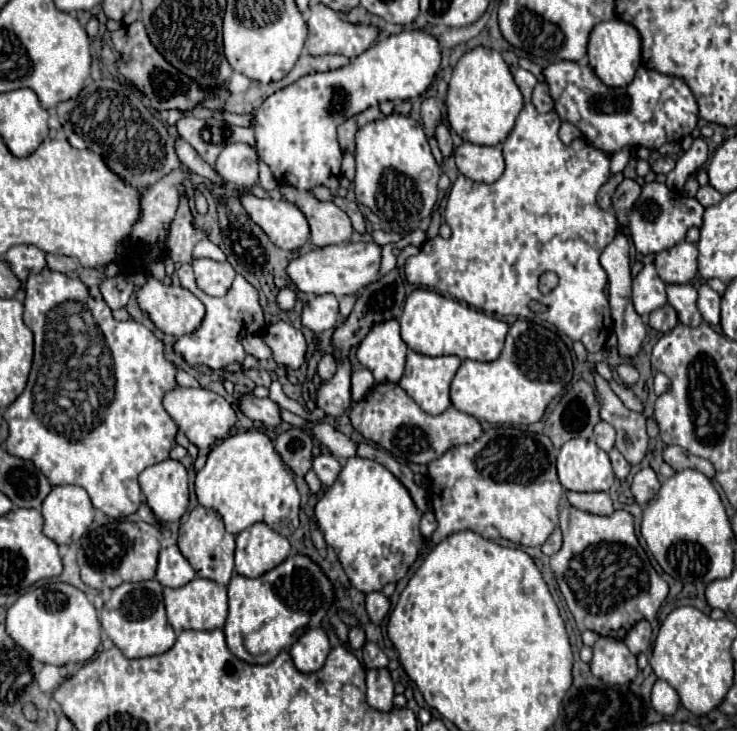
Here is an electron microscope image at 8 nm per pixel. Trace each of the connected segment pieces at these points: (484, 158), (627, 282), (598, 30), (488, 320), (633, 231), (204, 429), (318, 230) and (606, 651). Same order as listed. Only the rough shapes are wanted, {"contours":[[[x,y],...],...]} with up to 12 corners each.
{"contours":[[[463,142],[453,156],[459,172],[491,184],[505,170],[499,146]],[[617,230],[599,258],[609,278],[617,350],[635,358],[645,322],[631,302],[629,240]],[[623,20],[589,36],[589,66],[607,86],[627,86],[641,36]],[[415,288],[401,338],[425,356],[489,362],[507,324]],[[661,182],[643,186],[629,216],[641,254],[701,228],[705,208]],[[177,388],[163,404],[201,450],[227,438],[235,408],[205,388]],[[281,184],[285,200],[299,206],[319,248],[349,242],[349,216],[333,202]],[[599,636],[591,672],[609,684],[637,676],[623,640]]]}

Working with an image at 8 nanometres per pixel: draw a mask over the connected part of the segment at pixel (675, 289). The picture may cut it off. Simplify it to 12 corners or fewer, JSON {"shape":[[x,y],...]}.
{"shape":[[669,284],[667,300],[679,322],[699,326],[697,290],[691,284]]}

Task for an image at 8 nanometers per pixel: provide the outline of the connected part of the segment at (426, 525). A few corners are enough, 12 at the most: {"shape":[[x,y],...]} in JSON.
{"shape":[[433,512],[421,518],[421,532],[429,538],[437,528]]}

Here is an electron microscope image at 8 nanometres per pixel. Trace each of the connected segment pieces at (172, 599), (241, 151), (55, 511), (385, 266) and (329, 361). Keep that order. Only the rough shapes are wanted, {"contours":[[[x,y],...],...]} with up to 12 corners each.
{"contours":[[[193,578],[163,588],[175,632],[215,630],[227,620],[227,586]],[[225,146],[213,168],[235,186],[259,182],[257,152]],[[53,486],[43,500],[43,534],[77,542],[95,508],[81,486]],[[385,244],[383,246],[383,262],[381,276],[395,268],[395,246],[403,244]],[[331,354],[319,360],[317,374],[323,382],[333,378],[335,360]]]}

